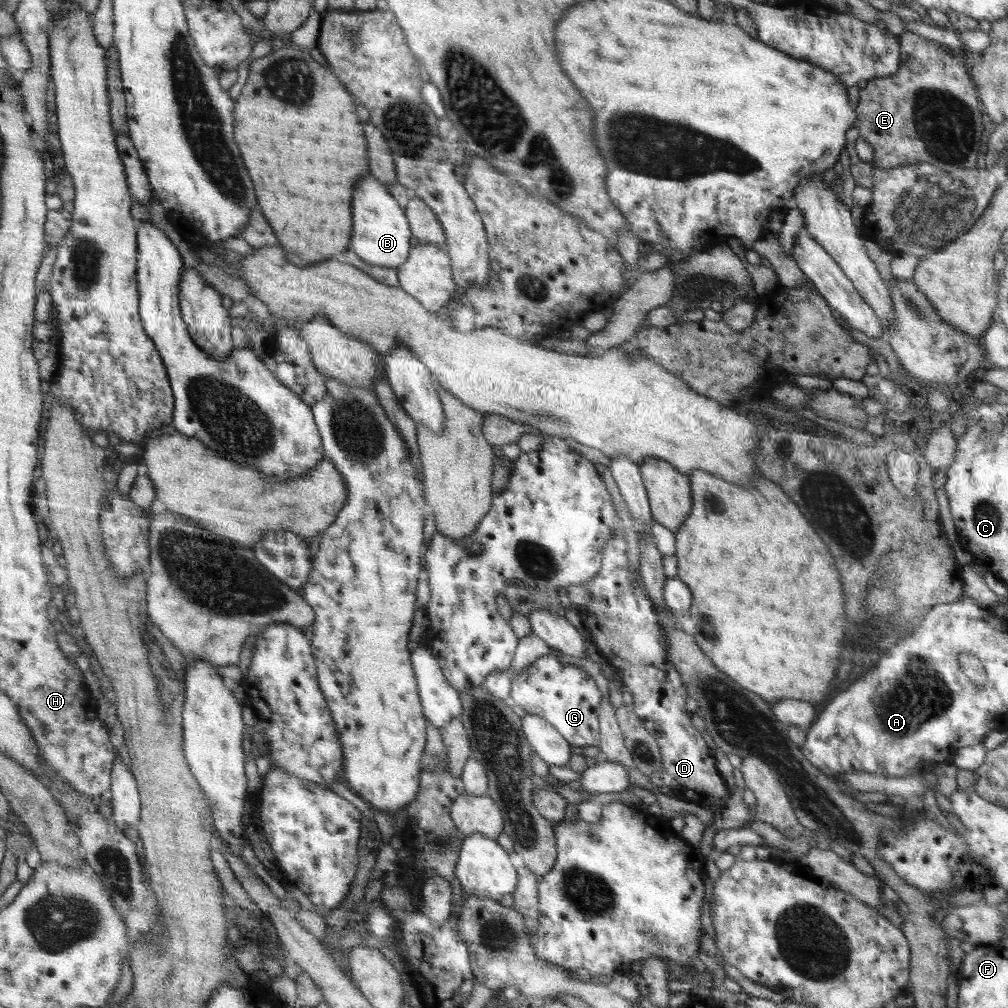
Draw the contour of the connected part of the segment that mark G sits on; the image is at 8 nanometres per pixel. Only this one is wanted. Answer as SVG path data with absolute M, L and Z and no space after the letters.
M550 652L513 678L509 701L517 705L520 712L538 715L550 722L571 746L598 747L601 744L598 710L602 694L594 680L586 678L588 674L584 670L560 662L556 653Z

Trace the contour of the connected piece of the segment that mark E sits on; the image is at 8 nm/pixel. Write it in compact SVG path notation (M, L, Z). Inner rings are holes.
M906 31L906 34L902 34L902 36L898 39L900 45L899 49L901 61L897 71L894 74L890 74L890 76L878 77L867 81L865 88L859 92L858 105L855 107L857 111L858 124L856 124L856 128L850 129L846 136L846 149L850 155L850 170L852 170L852 176L854 180L856 180L856 184L858 184L858 186L864 186L864 188L868 189L872 189L872 171L874 171L874 169L891 170L894 168L914 165L918 163L929 163L934 167L941 165L947 169L952 169L954 167L966 170L975 169L977 158L982 145L982 112L980 112L980 108L978 108L979 100L977 97L977 92L975 91L975 83L968 73L968 61L960 55L954 54L947 45L930 40L929 38L924 38L923 36L918 36L912 31ZM858 138L862 138L862 140L868 143L874 151L874 158L872 158L872 162L870 162L870 164L862 162L862 160L860 160L857 156L856 140L858 140Z

